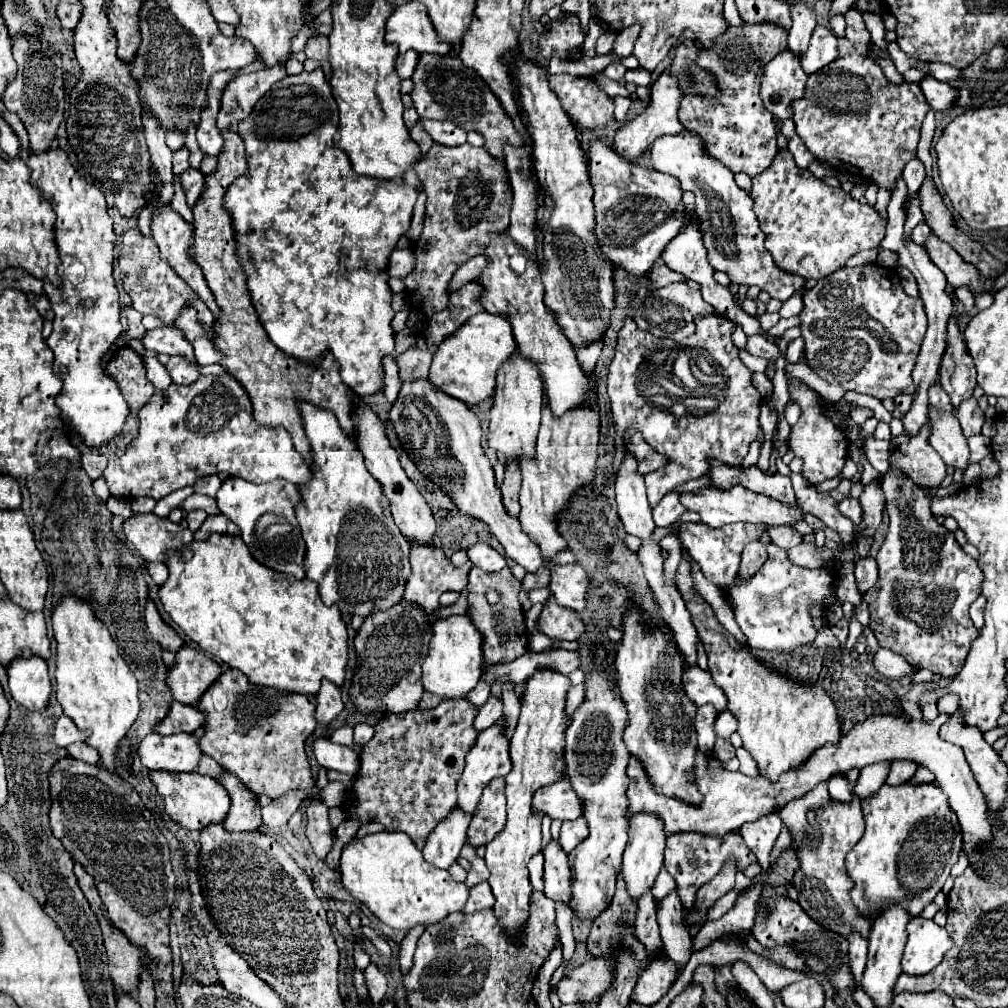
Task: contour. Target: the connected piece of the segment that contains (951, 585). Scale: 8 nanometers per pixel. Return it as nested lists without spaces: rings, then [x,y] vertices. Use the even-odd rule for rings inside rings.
[[[889,468],[885,472],[885,476],[881,480],[881,488],[883,488],[883,494],[887,500],[885,510],[891,518],[891,524],[889,524],[887,538],[885,538],[881,550],[877,552],[879,578],[877,578],[875,586],[869,588],[863,596],[865,602],[869,604],[869,612],[871,612],[869,628],[875,632],[879,646],[905,656],[905,660],[909,664],[927,668],[935,674],[955,676],[955,674],[959,674],[959,670],[969,654],[971,642],[979,636],[979,630],[973,626],[973,622],[969,618],[969,606],[981,594],[983,572],[979,570],[977,562],[961,550],[955,536],[935,520],[935,516],[931,512],[931,494],[925,488],[911,482],[911,478],[907,474],[903,474],[901,470],[895,470],[895,468]],[[901,584],[917,584],[919,588],[925,590],[925,594],[909,596],[909,600],[913,600],[913,606],[911,606]]]

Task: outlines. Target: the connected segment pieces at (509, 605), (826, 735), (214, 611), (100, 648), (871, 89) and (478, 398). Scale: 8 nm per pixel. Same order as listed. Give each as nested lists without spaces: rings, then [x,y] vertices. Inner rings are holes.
[[[473,566],[471,572],[469,572],[469,584],[467,584],[469,610],[467,610],[467,614],[471,616],[473,624],[477,626],[477,630],[483,636],[483,658],[485,658],[487,664],[511,662],[513,658],[527,652],[529,636],[527,636],[527,630],[525,630],[523,610],[521,610],[521,604],[517,600],[519,590],[521,590],[521,584],[513,578],[513,574],[509,574],[509,568],[503,568],[495,574],[491,574],[491,572],[483,572],[481,568]],[[489,590],[499,592],[499,602],[497,604],[487,602],[485,594]]]
[[[683,552],[683,560],[677,570],[677,586],[687,602],[689,612],[693,614],[693,624],[699,632],[699,638],[705,644],[705,652],[709,656],[709,672],[715,684],[727,696],[727,710],[739,722],[739,736],[743,740],[743,748],[755,758],[761,776],[769,782],[777,782],[783,772],[795,770],[797,766],[805,764],[809,756],[823,744],[839,744],[841,740],[841,724],[837,708],[831,696],[825,696],[825,690],[819,686],[801,686],[779,672],[765,668],[759,664],[749,648],[743,648],[731,634],[719,626],[717,618],[713,616],[711,608],[697,600],[697,592],[691,586],[687,566],[687,552]]]
[[[209,534],[207,540],[193,540],[191,544],[185,546],[193,558],[191,560],[183,560],[183,552],[179,550],[173,550],[173,552],[167,552],[167,558],[165,558],[165,566],[169,568],[169,578],[161,584],[159,588],[159,598],[161,598],[161,604],[165,608],[165,612],[171,616],[171,620],[183,628],[183,632],[199,644],[199,648],[211,656],[215,656],[215,660],[227,664],[229,668],[237,668],[241,670],[251,682],[259,684],[259,686],[271,686],[271,688],[279,688],[279,690],[287,690],[287,692],[303,692],[303,694],[317,694],[319,692],[319,686],[321,686],[321,680],[327,678],[331,682],[335,682],[337,686],[341,686],[345,682],[345,666],[347,666],[347,626],[345,622],[341,620],[341,614],[339,614],[339,608],[337,606],[325,606],[323,600],[319,598],[319,590],[317,590],[317,582],[311,582],[311,580],[295,580],[295,582],[289,582],[289,576],[287,574],[279,574],[275,570],[269,570],[267,566],[259,564],[251,552],[247,550],[245,542],[239,538],[239,536],[229,536],[229,534]]]
[[[65,596],[61,604],[53,612],[53,632],[57,640],[57,700],[63,706],[63,712],[71,716],[71,720],[77,724],[79,730],[89,730],[91,736],[85,738],[85,744],[95,748],[99,752],[99,764],[115,772],[117,770],[117,750],[119,742],[127,736],[129,728],[135,724],[139,714],[139,698],[137,698],[137,680],[133,672],[129,670],[127,662],[121,658],[119,648],[115,640],[111,638],[109,630],[101,620],[95,618],[89,604],[75,596]]]
[[[847,54],[843,58],[837,58],[823,70],[809,74],[805,96],[791,102],[793,120],[797,126],[799,138],[805,142],[805,146],[811,150],[811,154],[833,166],[837,172],[853,174],[853,176],[869,176],[879,188],[885,188],[887,192],[895,190],[897,178],[901,176],[905,164],[915,158],[915,150],[919,144],[919,130],[921,122],[929,110],[923,92],[917,84],[887,84],[887,78],[881,70],[881,66],[869,58],[859,54]]]
[[[481,312],[471,316],[455,334],[451,334],[451,338],[443,340],[443,346],[439,346],[433,358],[429,380],[439,390],[445,390],[449,396],[455,396],[467,402],[469,406],[473,406],[495,394],[497,370],[515,352],[517,352],[517,344],[509,318],[503,314]]]

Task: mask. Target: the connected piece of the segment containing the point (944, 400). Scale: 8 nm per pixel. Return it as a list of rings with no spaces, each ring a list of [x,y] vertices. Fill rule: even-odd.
[[[935,384],[935,386],[929,390],[929,402],[931,402],[931,406],[935,406],[937,410],[943,410],[943,412],[955,412],[951,400],[947,398],[945,390],[943,390],[939,384]]]

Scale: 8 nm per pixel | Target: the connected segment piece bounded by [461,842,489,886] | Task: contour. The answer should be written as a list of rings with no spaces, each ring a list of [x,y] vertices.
[[[465,842],[463,850],[461,850],[461,856],[471,862],[471,872],[467,874],[467,880],[465,880],[467,886],[475,886],[475,884],[479,884],[479,882],[489,878],[489,870],[485,866],[485,860],[475,854],[475,850],[471,848],[468,842]]]

